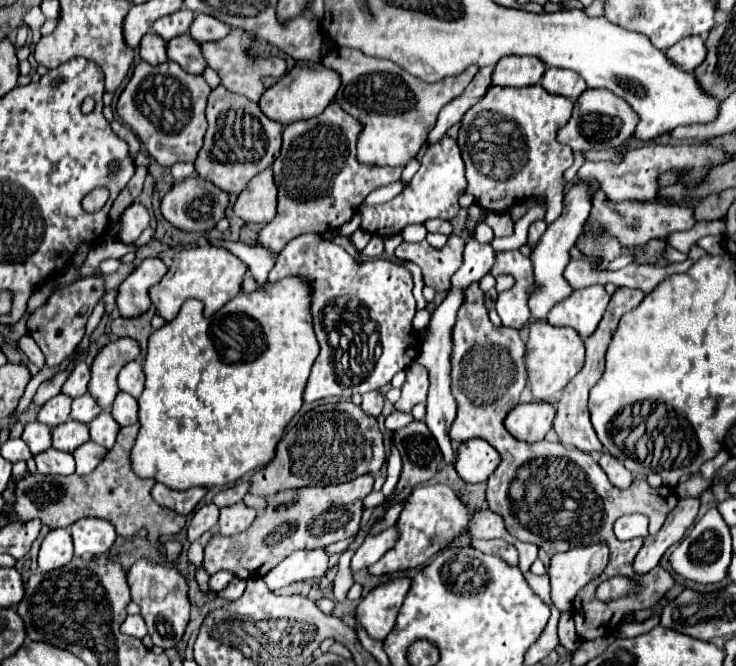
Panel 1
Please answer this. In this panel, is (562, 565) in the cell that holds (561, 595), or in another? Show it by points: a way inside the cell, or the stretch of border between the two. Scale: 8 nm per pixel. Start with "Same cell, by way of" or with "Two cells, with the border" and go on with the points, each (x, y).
Same cell, by way of (564, 580)

